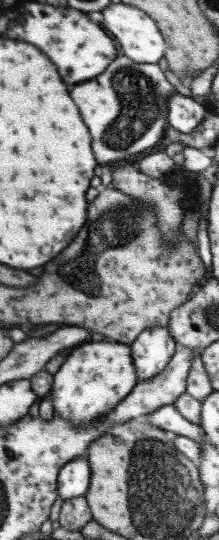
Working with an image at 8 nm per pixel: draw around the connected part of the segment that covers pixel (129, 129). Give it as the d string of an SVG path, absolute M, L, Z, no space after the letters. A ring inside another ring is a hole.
M121 55L116 56L93 80L75 84L69 96L77 104L83 124L91 134L91 148L97 164L105 162L114 164L128 161L133 154L151 148L157 140L161 140L166 128L166 100L173 93L178 92L165 79L157 63L136 63ZM81 100L83 102L97 100L99 104L83 104ZM95 124L99 134L95 134ZM101 132L119 132L119 134L101 134Z

